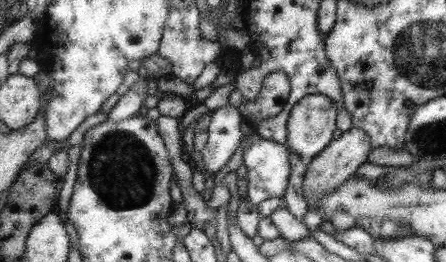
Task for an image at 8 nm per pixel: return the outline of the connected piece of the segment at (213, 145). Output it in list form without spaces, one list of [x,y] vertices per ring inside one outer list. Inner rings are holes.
[[[229,103],[211,110],[208,137],[200,150],[204,169],[210,175],[215,175],[227,164],[231,154],[240,146],[242,119],[238,109]]]

